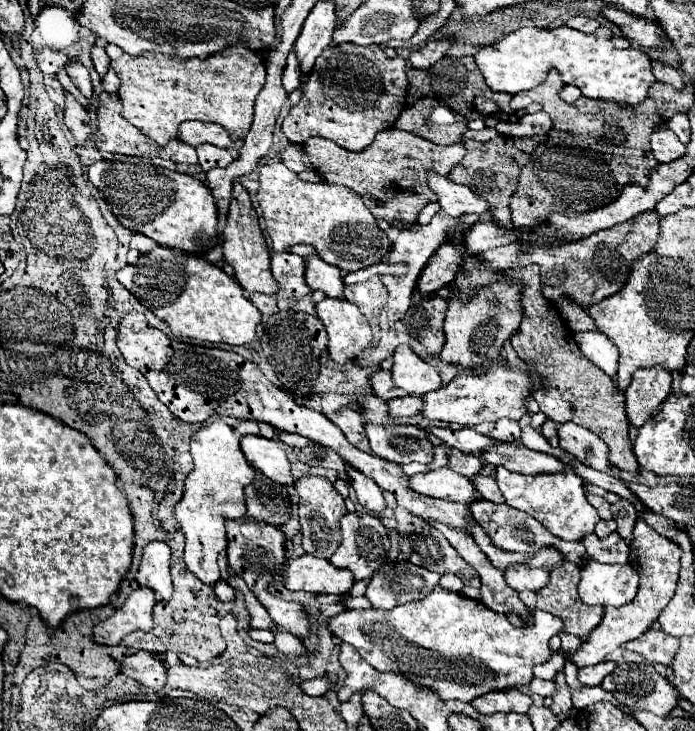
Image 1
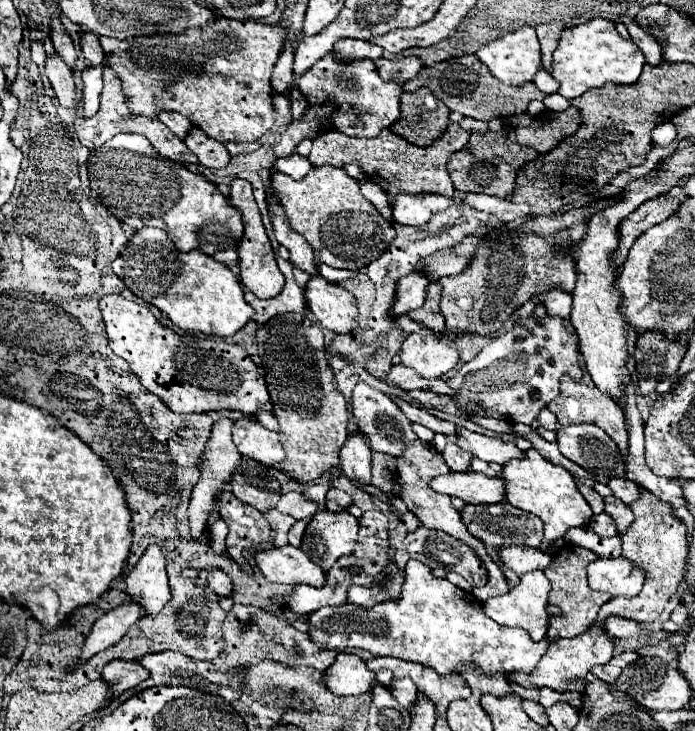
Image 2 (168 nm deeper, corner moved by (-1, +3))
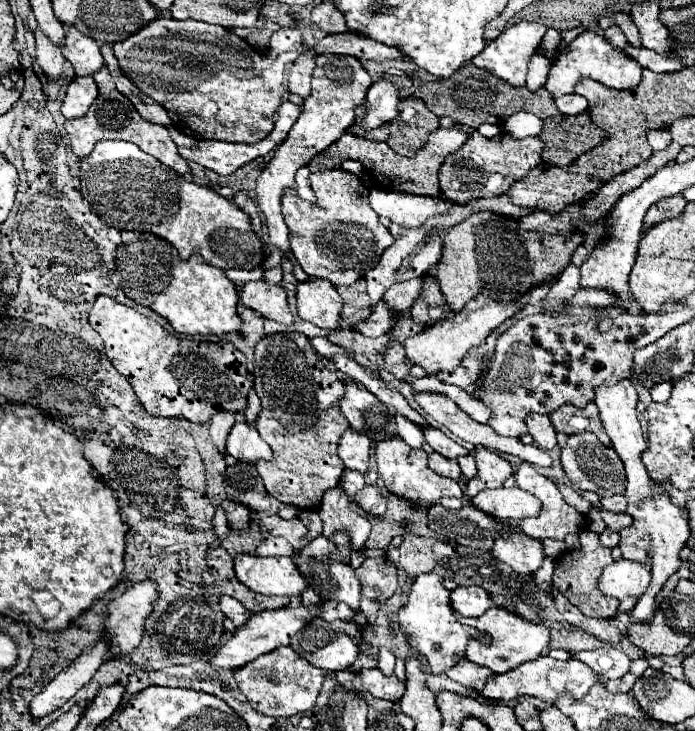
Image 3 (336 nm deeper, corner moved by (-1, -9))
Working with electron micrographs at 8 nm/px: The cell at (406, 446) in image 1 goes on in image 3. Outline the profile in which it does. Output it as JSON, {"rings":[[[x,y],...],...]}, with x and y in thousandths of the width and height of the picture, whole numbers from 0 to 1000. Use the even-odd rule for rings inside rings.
{"rings":[[[501,523],[489,561],[509,591],[527,594],[538,607],[570,599],[570,577],[558,558],[521,525]]]}

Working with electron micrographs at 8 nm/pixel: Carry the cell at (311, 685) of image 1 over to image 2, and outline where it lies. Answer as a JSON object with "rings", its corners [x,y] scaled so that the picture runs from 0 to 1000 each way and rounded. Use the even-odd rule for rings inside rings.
{"rings":[[[489,892],[483,906],[469,917],[466,925],[469,938],[478,949],[501,952],[501,949],[521,949],[544,938],[541,922],[527,914],[527,906],[512,895]]]}

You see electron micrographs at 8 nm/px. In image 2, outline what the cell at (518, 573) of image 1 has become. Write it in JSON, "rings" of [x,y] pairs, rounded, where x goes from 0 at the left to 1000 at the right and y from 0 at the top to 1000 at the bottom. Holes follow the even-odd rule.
{"rings":[[[728,747],[717,752],[717,758],[725,774],[740,780],[745,788],[754,788],[757,782],[765,782],[765,780],[783,780],[794,769],[788,758],[771,750],[754,750],[754,747]]]}

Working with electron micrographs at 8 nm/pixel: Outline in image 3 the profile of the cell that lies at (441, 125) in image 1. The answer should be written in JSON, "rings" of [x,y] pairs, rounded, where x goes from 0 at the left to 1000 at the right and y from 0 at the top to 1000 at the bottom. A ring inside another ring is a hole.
{"rings":[[[587,131],[576,145],[576,156],[561,167],[561,192],[555,197],[576,213],[593,216],[630,175],[633,161],[619,153],[604,134]]]}

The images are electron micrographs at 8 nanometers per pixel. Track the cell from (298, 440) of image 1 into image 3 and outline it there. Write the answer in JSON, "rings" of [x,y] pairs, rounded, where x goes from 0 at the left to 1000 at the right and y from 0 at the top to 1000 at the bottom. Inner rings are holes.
{"rings":[[[360,534],[360,539],[357,539],[357,558],[354,558],[354,564],[351,564],[351,569],[354,569],[354,577],[360,577],[360,580],[368,580],[368,572],[371,572],[371,566],[374,566],[374,547],[371,547],[368,536],[365,536],[365,534]]]}

